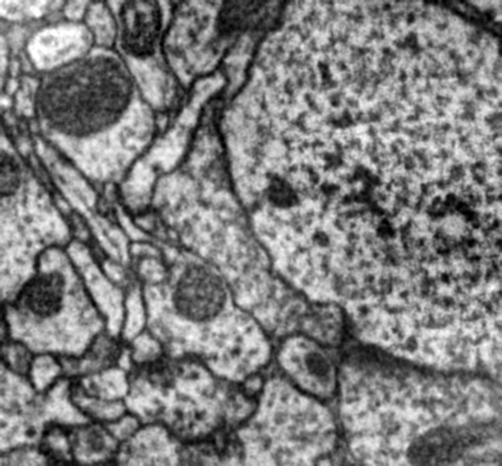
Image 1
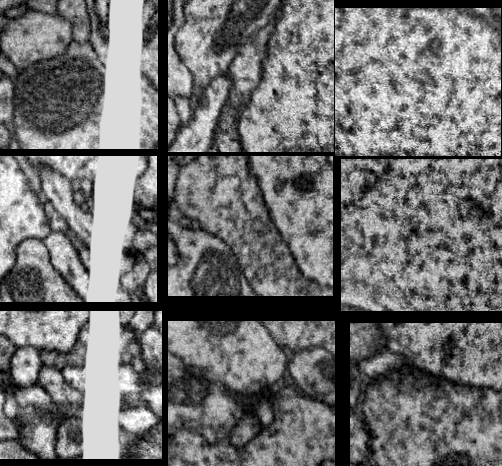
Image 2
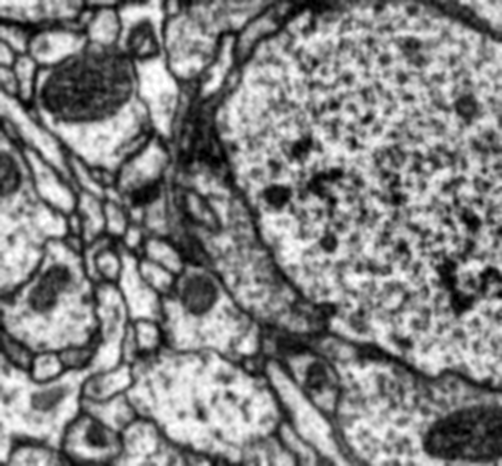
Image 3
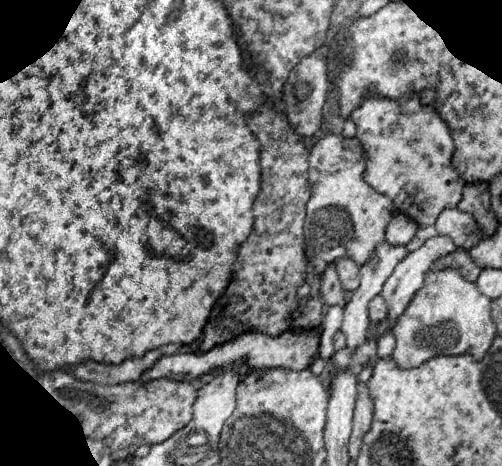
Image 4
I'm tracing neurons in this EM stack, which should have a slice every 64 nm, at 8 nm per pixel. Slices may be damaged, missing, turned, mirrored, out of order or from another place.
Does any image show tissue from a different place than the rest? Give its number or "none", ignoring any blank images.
none

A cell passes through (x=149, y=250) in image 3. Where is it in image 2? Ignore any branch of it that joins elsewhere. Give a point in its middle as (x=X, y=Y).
(x=144, y=239)

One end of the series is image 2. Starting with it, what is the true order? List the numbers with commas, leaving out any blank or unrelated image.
2, 1, 4, 3

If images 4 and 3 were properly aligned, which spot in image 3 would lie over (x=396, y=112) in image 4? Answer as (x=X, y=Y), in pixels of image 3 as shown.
(x=233, y=421)

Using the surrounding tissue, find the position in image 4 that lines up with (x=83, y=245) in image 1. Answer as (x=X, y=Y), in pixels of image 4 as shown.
(x=379, y=343)

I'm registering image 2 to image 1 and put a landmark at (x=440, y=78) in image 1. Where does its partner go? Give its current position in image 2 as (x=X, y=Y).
(x=461, y=87)

